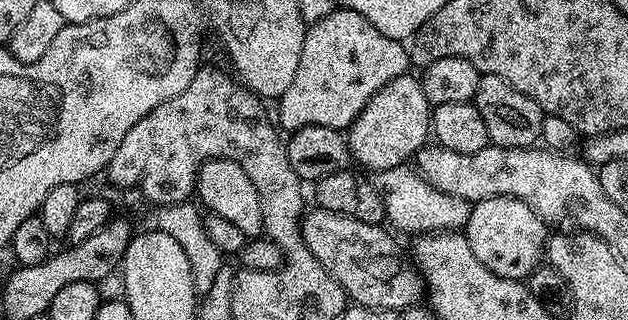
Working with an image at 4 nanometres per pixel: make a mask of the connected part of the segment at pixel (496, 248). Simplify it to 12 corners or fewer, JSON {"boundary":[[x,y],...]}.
{"boundary":[[511,196],[479,200],[464,229],[500,278],[543,263],[548,228]]}

